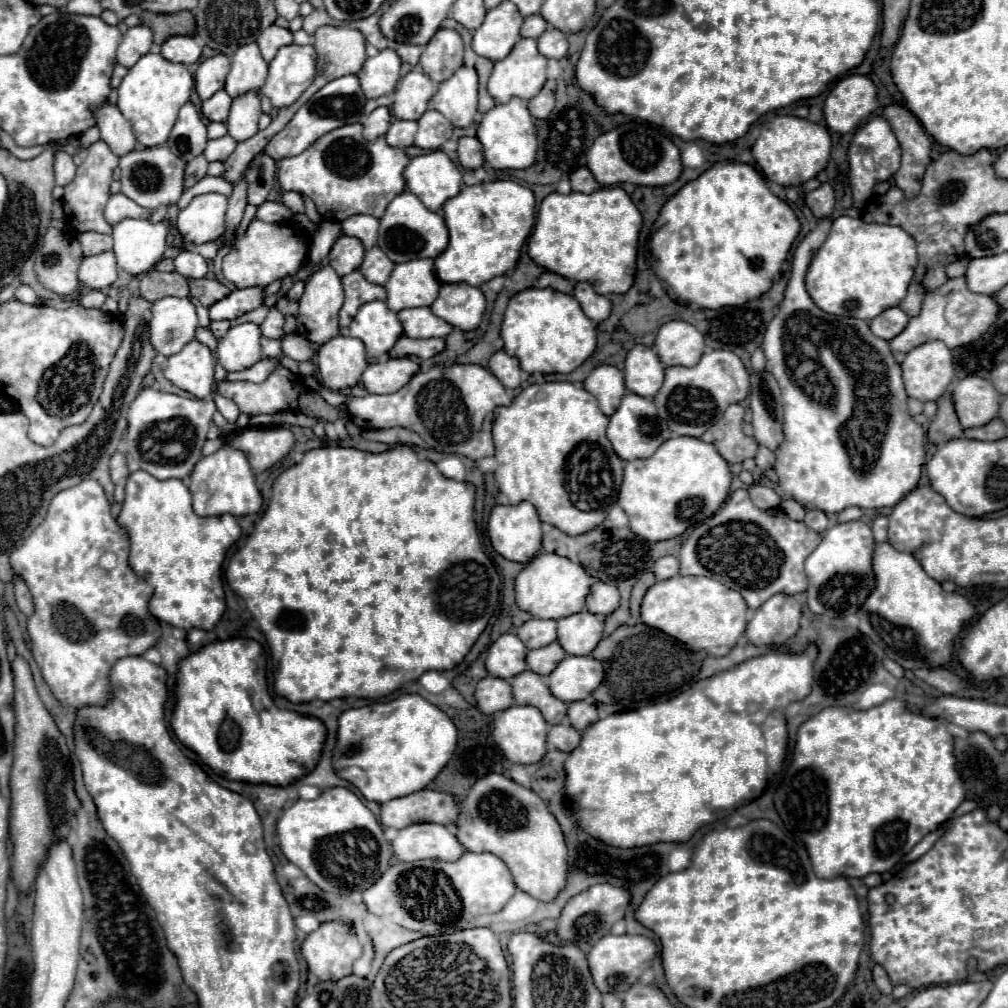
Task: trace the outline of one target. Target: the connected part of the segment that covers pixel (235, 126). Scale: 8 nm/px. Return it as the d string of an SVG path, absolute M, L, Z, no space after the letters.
M247 92L243 96L237 96L233 100L229 118L227 118L227 130L229 136L235 138L237 142L243 142L251 136L257 134L257 122L261 116L261 104L259 104L259 96L255 92Z

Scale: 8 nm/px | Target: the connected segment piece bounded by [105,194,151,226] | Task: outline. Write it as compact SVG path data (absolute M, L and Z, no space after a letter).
M111 194L105 206L105 220L113 226L125 218L149 218L149 214L151 212L147 208L135 204L125 194Z

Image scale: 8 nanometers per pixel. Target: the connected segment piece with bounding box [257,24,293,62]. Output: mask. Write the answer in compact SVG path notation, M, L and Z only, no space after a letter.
M269 26L267 30L261 32L261 36L257 38L257 46L261 50L261 56L265 62L271 62L277 54L277 50L281 46L287 46L293 42L293 34L285 28L279 28L279 26Z

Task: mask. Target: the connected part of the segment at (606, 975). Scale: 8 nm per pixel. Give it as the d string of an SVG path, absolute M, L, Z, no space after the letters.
M607 934L589 950L587 962L589 962L593 982L601 994L607 994L607 992L623 994L637 982L641 972L651 966L651 960L655 954L657 954L657 946L651 938L629 936L629 934L625 934L625 936Z

